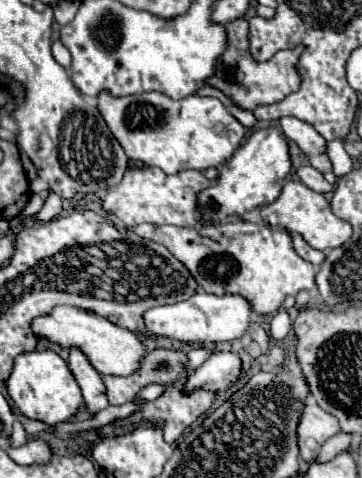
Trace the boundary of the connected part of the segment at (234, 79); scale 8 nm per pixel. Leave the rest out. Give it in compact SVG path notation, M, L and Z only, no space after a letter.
M235 19L229 21L225 25L227 31L227 49L225 53L219 57L217 65L215 65L215 73L211 77L207 77L207 85L223 91L237 107L247 109L247 111L255 111L255 107L259 105L269 105L269 103L279 103L283 101L289 93L299 89L299 73L295 71L295 65L299 61L299 55L303 53L303 45L293 47L293 49L281 49L277 51L269 61L259 63L251 57L249 53L249 23L247 19Z

